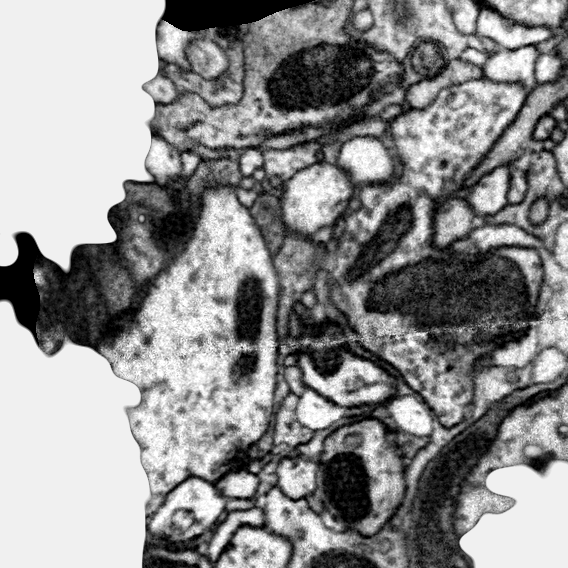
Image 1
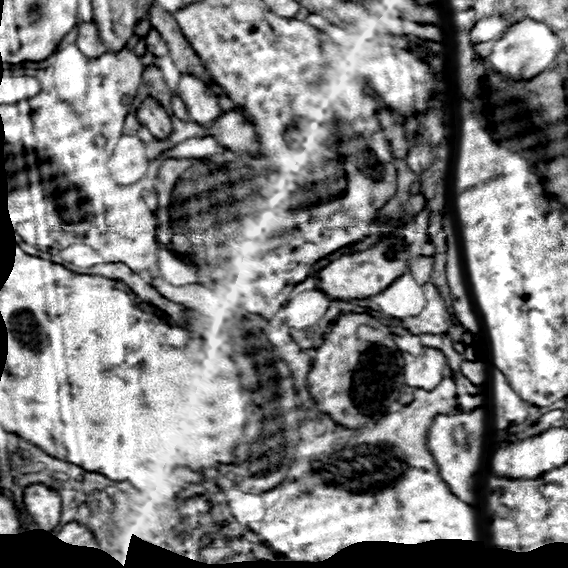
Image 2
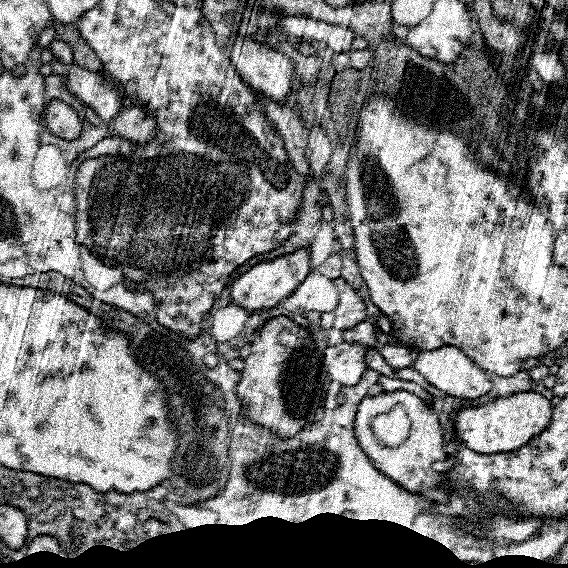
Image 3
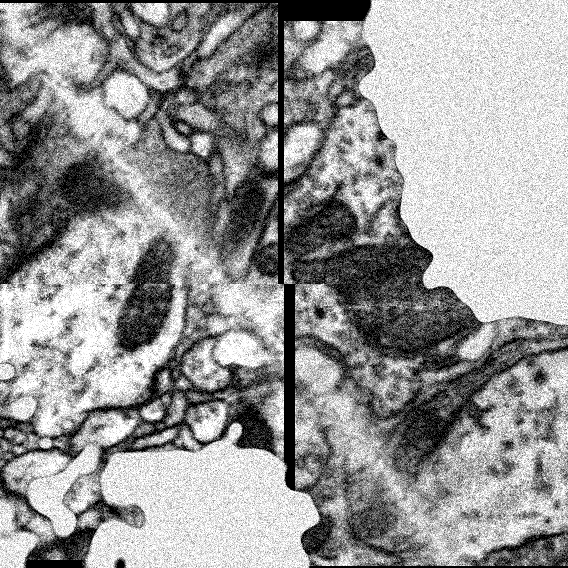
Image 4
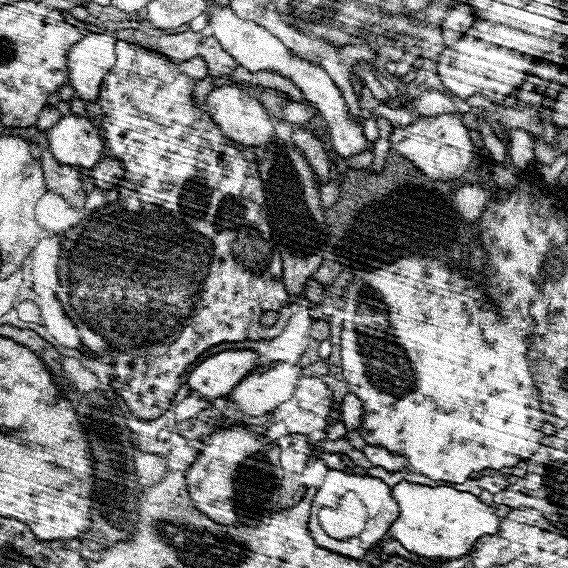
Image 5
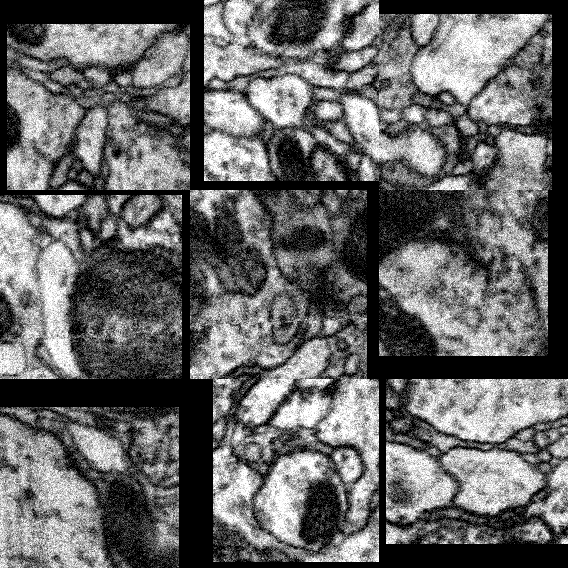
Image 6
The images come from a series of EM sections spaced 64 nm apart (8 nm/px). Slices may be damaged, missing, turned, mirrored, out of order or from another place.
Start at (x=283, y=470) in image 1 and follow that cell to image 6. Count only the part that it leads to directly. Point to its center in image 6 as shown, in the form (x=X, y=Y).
(x=347, y=463)

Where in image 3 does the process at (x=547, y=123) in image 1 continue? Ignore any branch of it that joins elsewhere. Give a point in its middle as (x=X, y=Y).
(x=61, y=52)

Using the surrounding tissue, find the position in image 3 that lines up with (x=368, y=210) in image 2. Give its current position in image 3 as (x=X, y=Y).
(x=275, y=211)

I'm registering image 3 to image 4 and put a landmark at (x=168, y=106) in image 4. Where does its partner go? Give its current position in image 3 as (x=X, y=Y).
(x=373, y=19)

